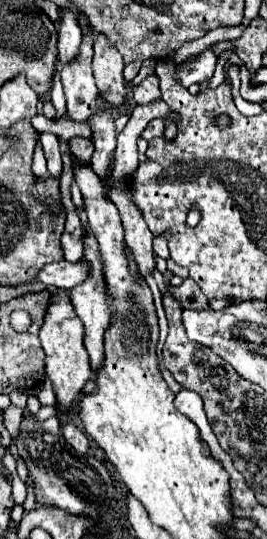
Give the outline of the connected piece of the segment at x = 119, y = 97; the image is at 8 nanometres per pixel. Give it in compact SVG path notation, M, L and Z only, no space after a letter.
M99 33L95 39L95 55L93 55L93 73L95 83L101 93L101 97L113 105L119 107L125 103L127 95L127 83L123 79L123 57L117 51L109 39Z

